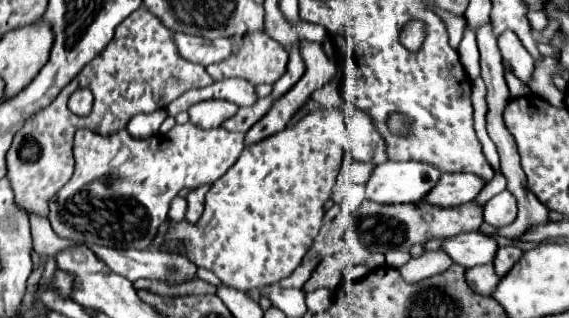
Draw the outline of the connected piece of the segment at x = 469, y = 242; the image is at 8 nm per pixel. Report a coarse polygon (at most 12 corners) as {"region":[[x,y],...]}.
{"region":[[481,230],[445,238],[455,264],[473,268],[495,258],[497,242]]}

